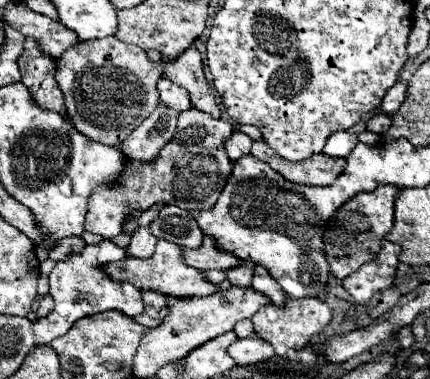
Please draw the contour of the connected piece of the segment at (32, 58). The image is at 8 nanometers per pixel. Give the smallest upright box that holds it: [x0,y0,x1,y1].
[19,38,65,114]

